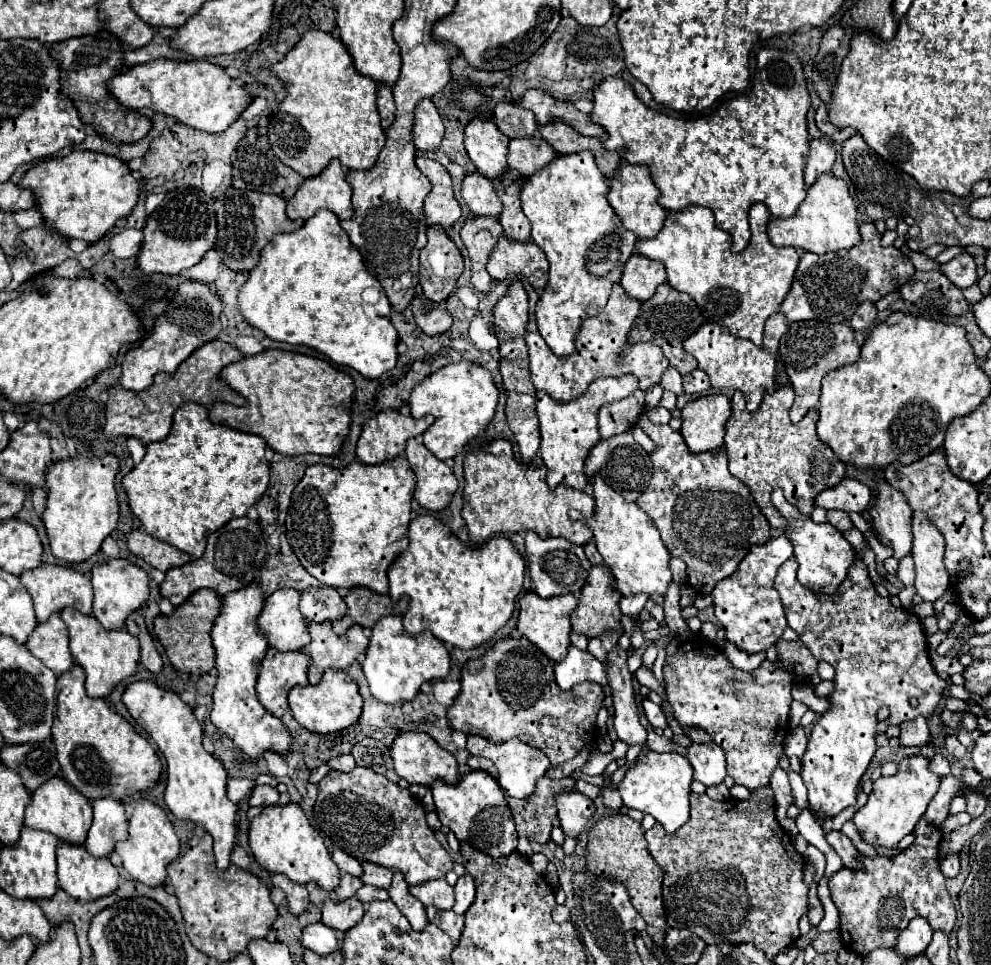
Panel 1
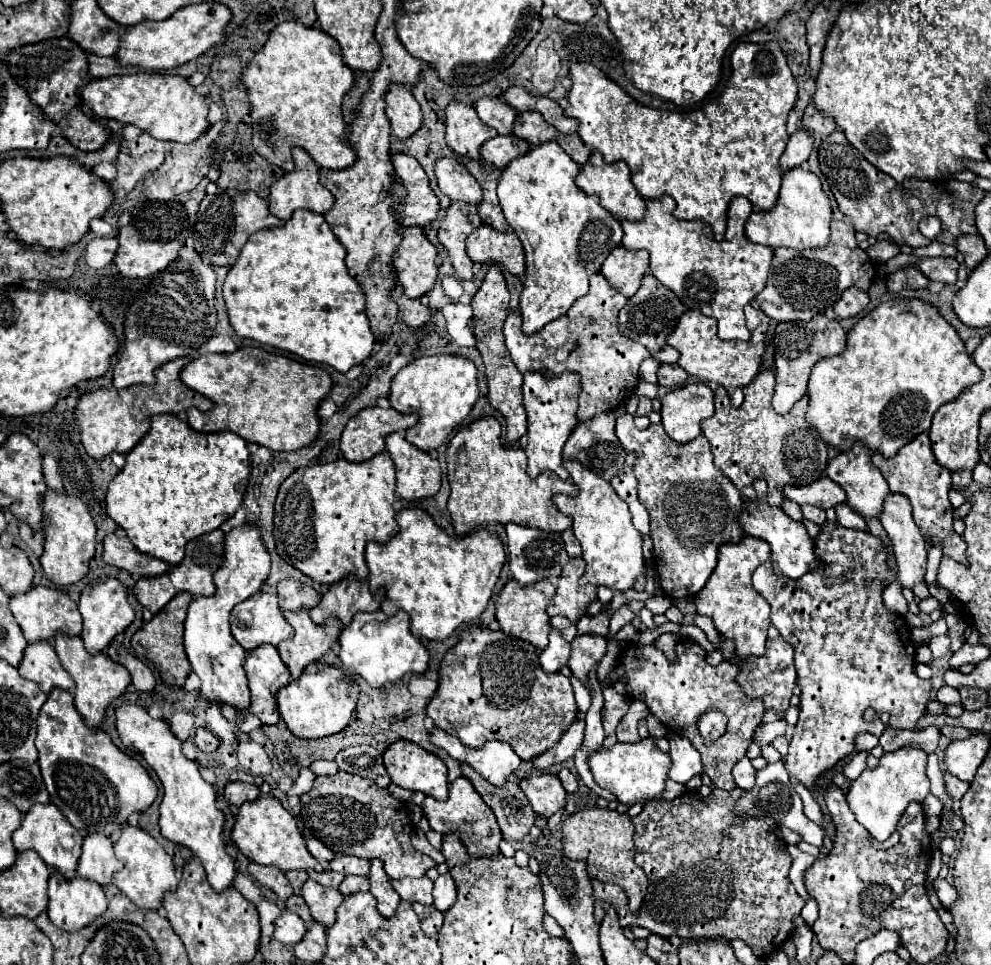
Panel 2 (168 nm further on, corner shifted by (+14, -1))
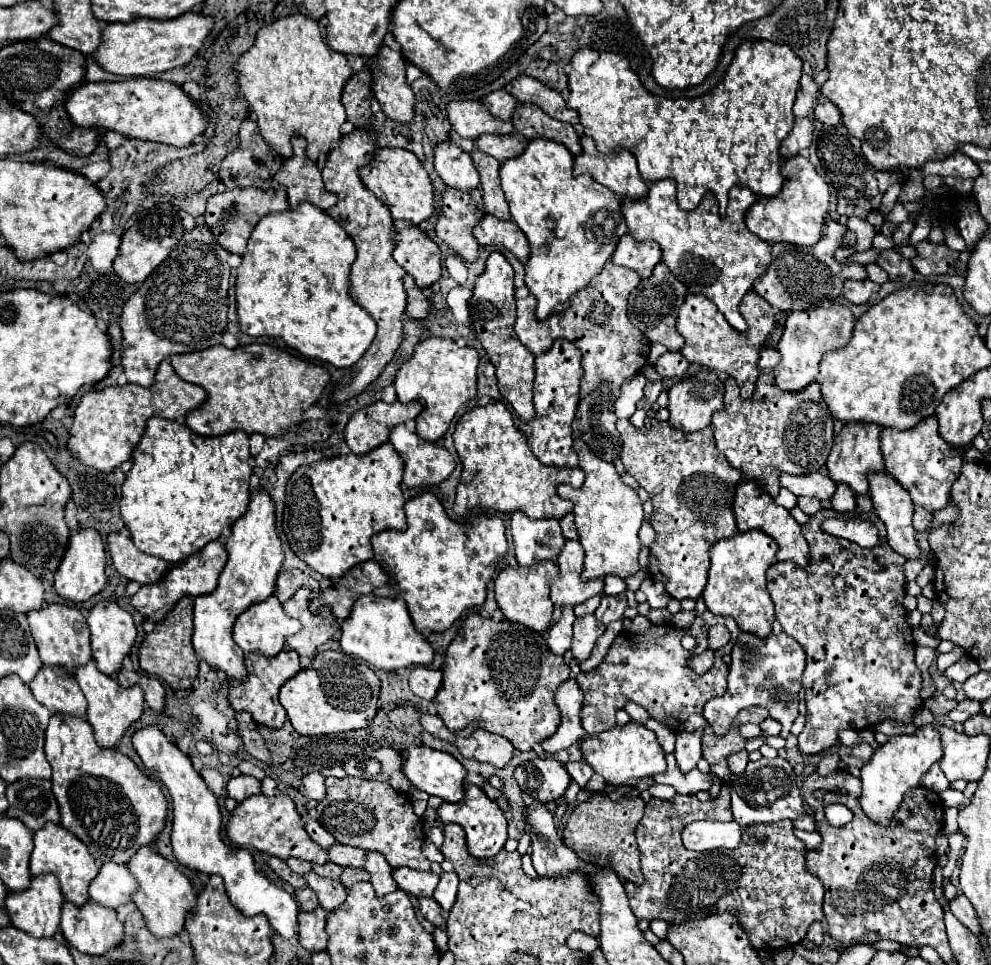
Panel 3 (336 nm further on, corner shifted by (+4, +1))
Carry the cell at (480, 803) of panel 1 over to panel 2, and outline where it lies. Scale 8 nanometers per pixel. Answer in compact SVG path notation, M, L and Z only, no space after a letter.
M459 777L457 781L451 783L447 801L437 801L433 797L425 797L423 813L425 813L425 817L427 817L433 831L437 831L437 833L449 833L449 829L459 831L461 843L467 847L467 853L471 857L495 857L499 853L501 829L495 821L495 815L485 805L481 795L475 793L473 785L465 777Z

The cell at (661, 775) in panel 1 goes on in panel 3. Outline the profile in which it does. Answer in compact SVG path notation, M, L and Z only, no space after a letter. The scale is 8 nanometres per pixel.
M629 721L623 729L613 727L611 731L603 731L599 735L585 735L581 751L583 759L593 767L593 771L613 787L623 787L629 783L629 779L645 779L667 769L665 751L659 745L655 733L635 721Z

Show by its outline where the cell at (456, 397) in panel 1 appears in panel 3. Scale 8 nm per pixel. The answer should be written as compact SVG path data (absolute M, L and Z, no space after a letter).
M429 337L415 347L413 357L401 365L395 377L397 399L401 403L419 401L423 403L421 415L417 421L417 435L425 441L439 441L447 433L453 417L465 403L477 397L477 367L479 353L473 347L459 345L451 339Z

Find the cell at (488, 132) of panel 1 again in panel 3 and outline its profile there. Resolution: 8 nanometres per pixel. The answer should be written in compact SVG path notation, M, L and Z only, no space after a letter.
M451 101L447 105L447 117L453 129L467 139L479 139L483 133L507 135L513 131L511 123L499 123L481 101Z

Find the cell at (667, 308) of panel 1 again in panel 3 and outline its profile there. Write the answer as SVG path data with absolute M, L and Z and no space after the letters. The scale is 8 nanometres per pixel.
M659 263L655 267L653 275L643 279L631 291L631 295L629 295L629 321L633 323L633 327L637 327L641 333L645 333L649 341L661 343L669 351L679 353L683 349L683 337L677 333L675 321L677 321L677 313L685 301L685 293L687 293L687 289L683 287L683 283L671 275L671 271L665 263Z

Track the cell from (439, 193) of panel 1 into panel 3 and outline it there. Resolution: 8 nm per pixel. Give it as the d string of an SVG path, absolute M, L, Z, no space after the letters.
M389 147L379 149L375 161L371 161L359 173L361 173L367 189L373 191L375 195L379 195L379 199L389 207L391 217L395 221L405 219L405 221L419 225L421 221L427 221L435 213L433 183L415 153L411 153L407 149L389 149Z

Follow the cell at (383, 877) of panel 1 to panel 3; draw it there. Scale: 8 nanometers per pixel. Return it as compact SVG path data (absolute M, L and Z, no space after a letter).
M333 845L329 849L329 861L335 863L335 865L341 865L341 867L365 867L365 851L359 849L359 847L347 847L347 845Z

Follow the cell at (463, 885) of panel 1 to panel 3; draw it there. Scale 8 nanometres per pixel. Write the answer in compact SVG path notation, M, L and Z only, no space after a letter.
M441 873L441 881L433 893L433 899L443 907L443 911L451 911L457 899L457 887L459 879L455 873Z

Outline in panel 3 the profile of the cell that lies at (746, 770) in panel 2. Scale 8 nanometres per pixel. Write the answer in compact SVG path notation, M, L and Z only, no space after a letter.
M749 751L735 753L735 755L731 755L731 759L729 759L729 767L731 767L731 771L733 771L735 775L743 775L747 763L749 763Z

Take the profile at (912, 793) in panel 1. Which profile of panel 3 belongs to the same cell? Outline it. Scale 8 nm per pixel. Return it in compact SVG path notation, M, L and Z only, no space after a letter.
M919 727L915 735L897 735L891 737L879 751L873 753L873 759L861 769L863 791L859 797L861 809L865 815L881 827L889 827L897 809L903 803L903 797L911 789L923 787L923 775L929 767L943 757L939 731L935 727Z

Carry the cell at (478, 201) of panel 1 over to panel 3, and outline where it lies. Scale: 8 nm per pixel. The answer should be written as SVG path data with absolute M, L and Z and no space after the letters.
M441 143L435 147L435 169L449 187L461 191L473 191L479 187L479 173L473 167L471 155L453 143Z

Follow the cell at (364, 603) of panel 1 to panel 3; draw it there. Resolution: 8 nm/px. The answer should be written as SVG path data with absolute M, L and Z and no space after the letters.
M365 561L361 565L355 565L339 579L341 579L339 583L333 581L331 587L327 587L325 591L321 591L311 599L313 613L319 613L321 607L331 607L337 619L347 619L359 595L369 595L373 593L375 587L389 581L383 575L383 569L375 561Z

